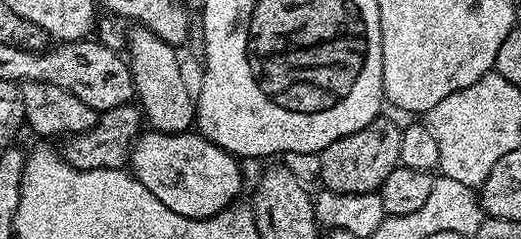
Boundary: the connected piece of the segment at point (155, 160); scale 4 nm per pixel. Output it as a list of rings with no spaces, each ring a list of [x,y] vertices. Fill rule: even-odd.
[[[147,131],[132,148],[129,169],[148,191],[153,191],[153,195],[169,207],[169,211],[200,221],[215,217],[228,208],[238,198],[235,196],[243,185],[243,173],[238,163],[225,150],[223,145],[215,145],[195,131]]]

